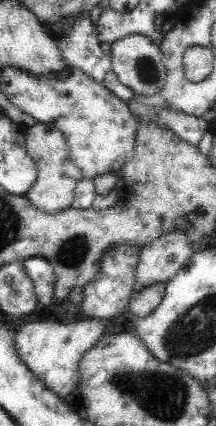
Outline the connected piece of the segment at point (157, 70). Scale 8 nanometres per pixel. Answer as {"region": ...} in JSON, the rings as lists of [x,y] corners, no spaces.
{"region":[[[131,34],[110,43],[110,46],[110,64],[114,69],[114,73],[116,73],[116,77],[120,79],[124,86],[132,89],[136,95],[152,96],[152,94],[158,94],[162,90],[168,71],[166,71],[166,67],[162,62],[164,53],[162,53],[160,45],[154,44],[152,39],[148,39],[144,35]]]}

